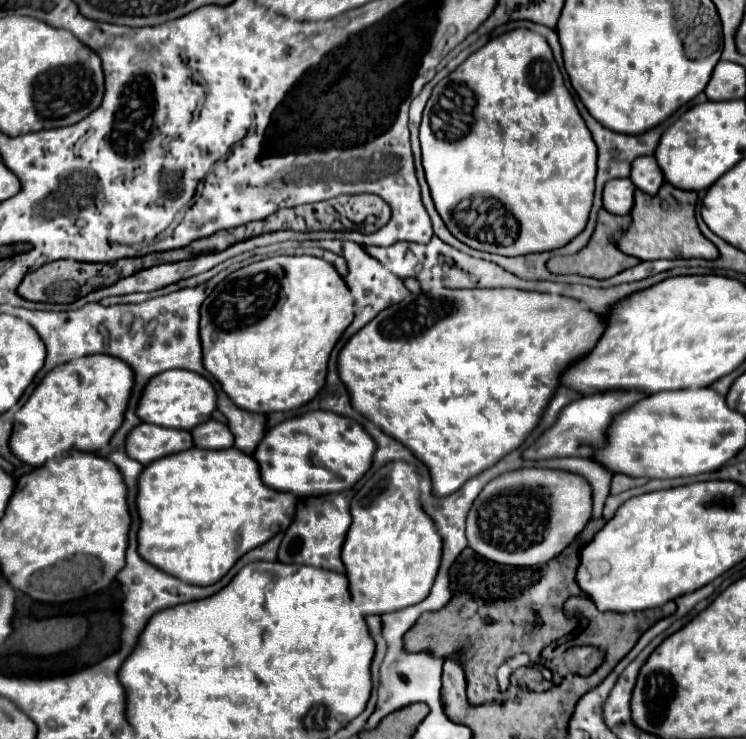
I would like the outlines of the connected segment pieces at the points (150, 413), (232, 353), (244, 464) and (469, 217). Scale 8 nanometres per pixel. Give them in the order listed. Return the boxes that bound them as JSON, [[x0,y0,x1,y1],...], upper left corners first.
[[137,372,215,430],[199,256,353,414],[137,448,297,586],[419,28,597,256]]

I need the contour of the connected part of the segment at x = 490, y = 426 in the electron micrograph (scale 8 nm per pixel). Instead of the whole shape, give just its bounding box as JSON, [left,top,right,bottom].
[337,288,605,498]

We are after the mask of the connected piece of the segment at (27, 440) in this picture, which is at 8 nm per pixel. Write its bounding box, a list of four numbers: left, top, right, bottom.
[11,354,133,468]

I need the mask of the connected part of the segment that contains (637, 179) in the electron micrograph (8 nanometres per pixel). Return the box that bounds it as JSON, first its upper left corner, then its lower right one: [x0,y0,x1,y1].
[629,156,663,194]

